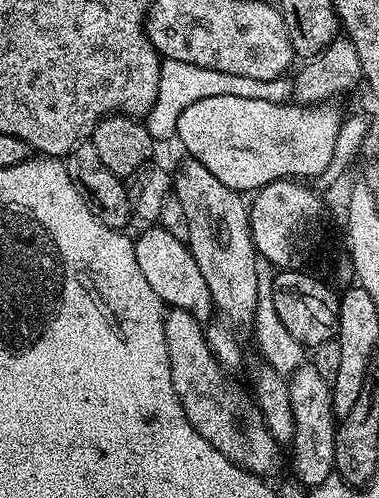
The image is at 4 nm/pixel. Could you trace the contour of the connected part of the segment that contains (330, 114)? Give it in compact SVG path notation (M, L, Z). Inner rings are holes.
M209 96L197 100L197 104L189 104L189 108L185 108L185 112L181 112L181 116L177 120L177 128L175 133L178 141L183 141L187 148L187 154L197 159L201 164L205 164L205 168L209 168L209 172L213 172L215 176L223 184L240 192L256 192L263 186L269 185L273 181L279 179L309 180L307 178L316 179L320 174L325 172L329 164L336 156L336 146L338 144L338 130L341 121L341 113L335 104L288 104L287 102L270 102L269 100L245 100L245 96Z

